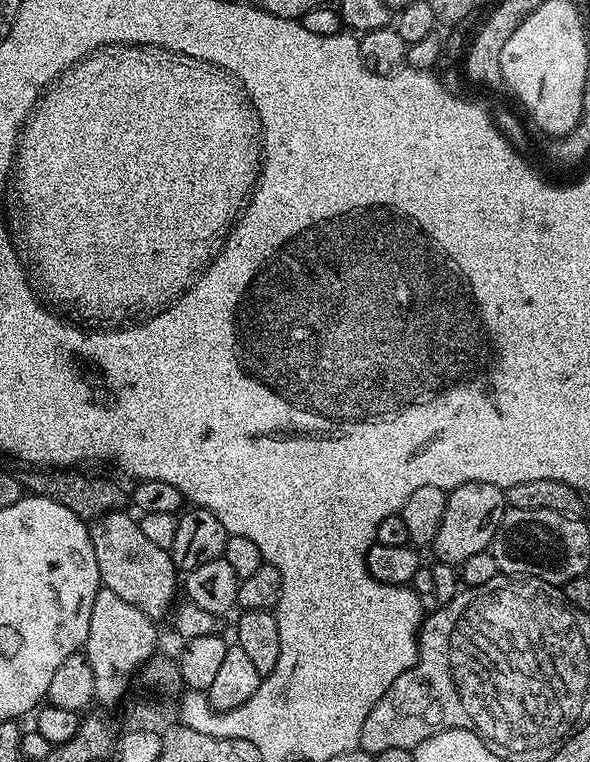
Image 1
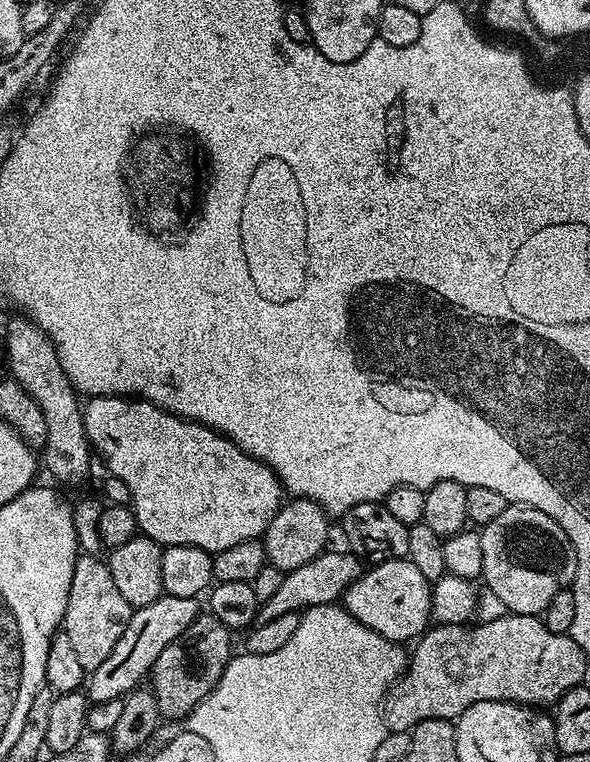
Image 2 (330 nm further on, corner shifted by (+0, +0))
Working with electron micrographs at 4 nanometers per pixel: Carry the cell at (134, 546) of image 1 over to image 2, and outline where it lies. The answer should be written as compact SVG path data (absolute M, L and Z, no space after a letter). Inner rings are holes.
M16 314L16 317L8 324L8 368L11 379L20 385L38 402L42 414L46 418L46 442L42 449L42 468L49 472L55 483L60 484L80 484L88 476L88 467L94 461L93 453L90 451L88 435L84 433L84 414L78 393L66 378L66 370L62 370L62 362L58 362L56 347L50 342L50 338L36 325L33 320Z

